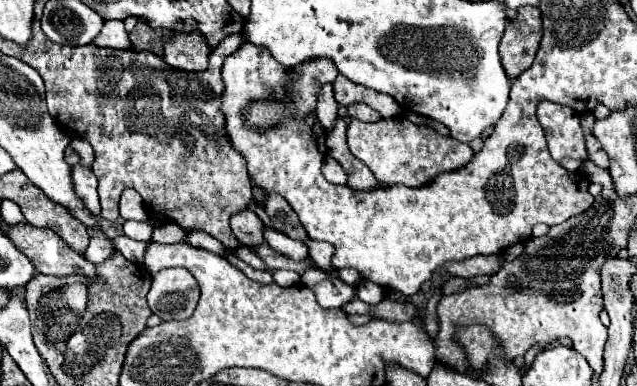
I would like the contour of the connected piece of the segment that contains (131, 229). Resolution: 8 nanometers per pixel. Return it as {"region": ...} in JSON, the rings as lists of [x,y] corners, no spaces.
{"region":[[[129,220],[123,224],[123,234],[133,238],[133,240],[143,240],[143,242],[149,242],[151,240],[151,234],[153,234],[153,224],[149,220],[143,220],[143,222],[135,222],[135,220]]]}

